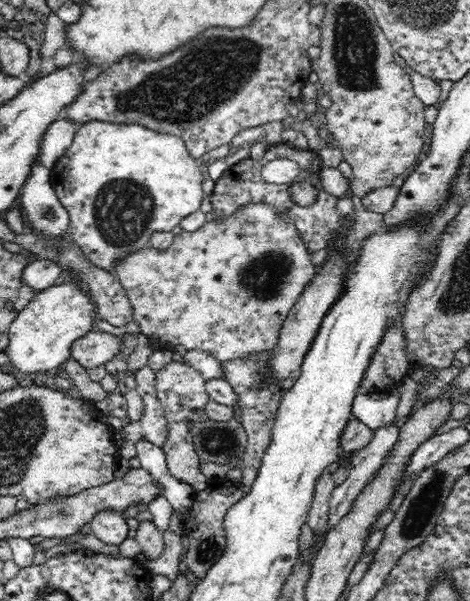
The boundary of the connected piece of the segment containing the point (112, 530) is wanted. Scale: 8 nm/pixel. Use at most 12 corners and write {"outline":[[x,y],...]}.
{"outline":[[98,510],[91,533],[108,545],[128,537],[125,513]]}

